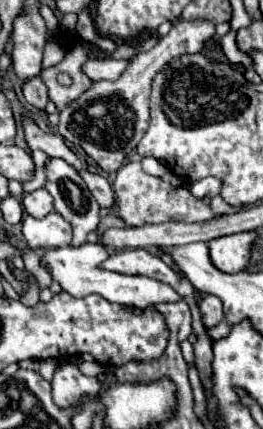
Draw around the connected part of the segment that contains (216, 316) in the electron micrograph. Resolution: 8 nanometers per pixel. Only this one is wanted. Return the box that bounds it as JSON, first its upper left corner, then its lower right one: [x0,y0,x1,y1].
[199,296,223,328]

